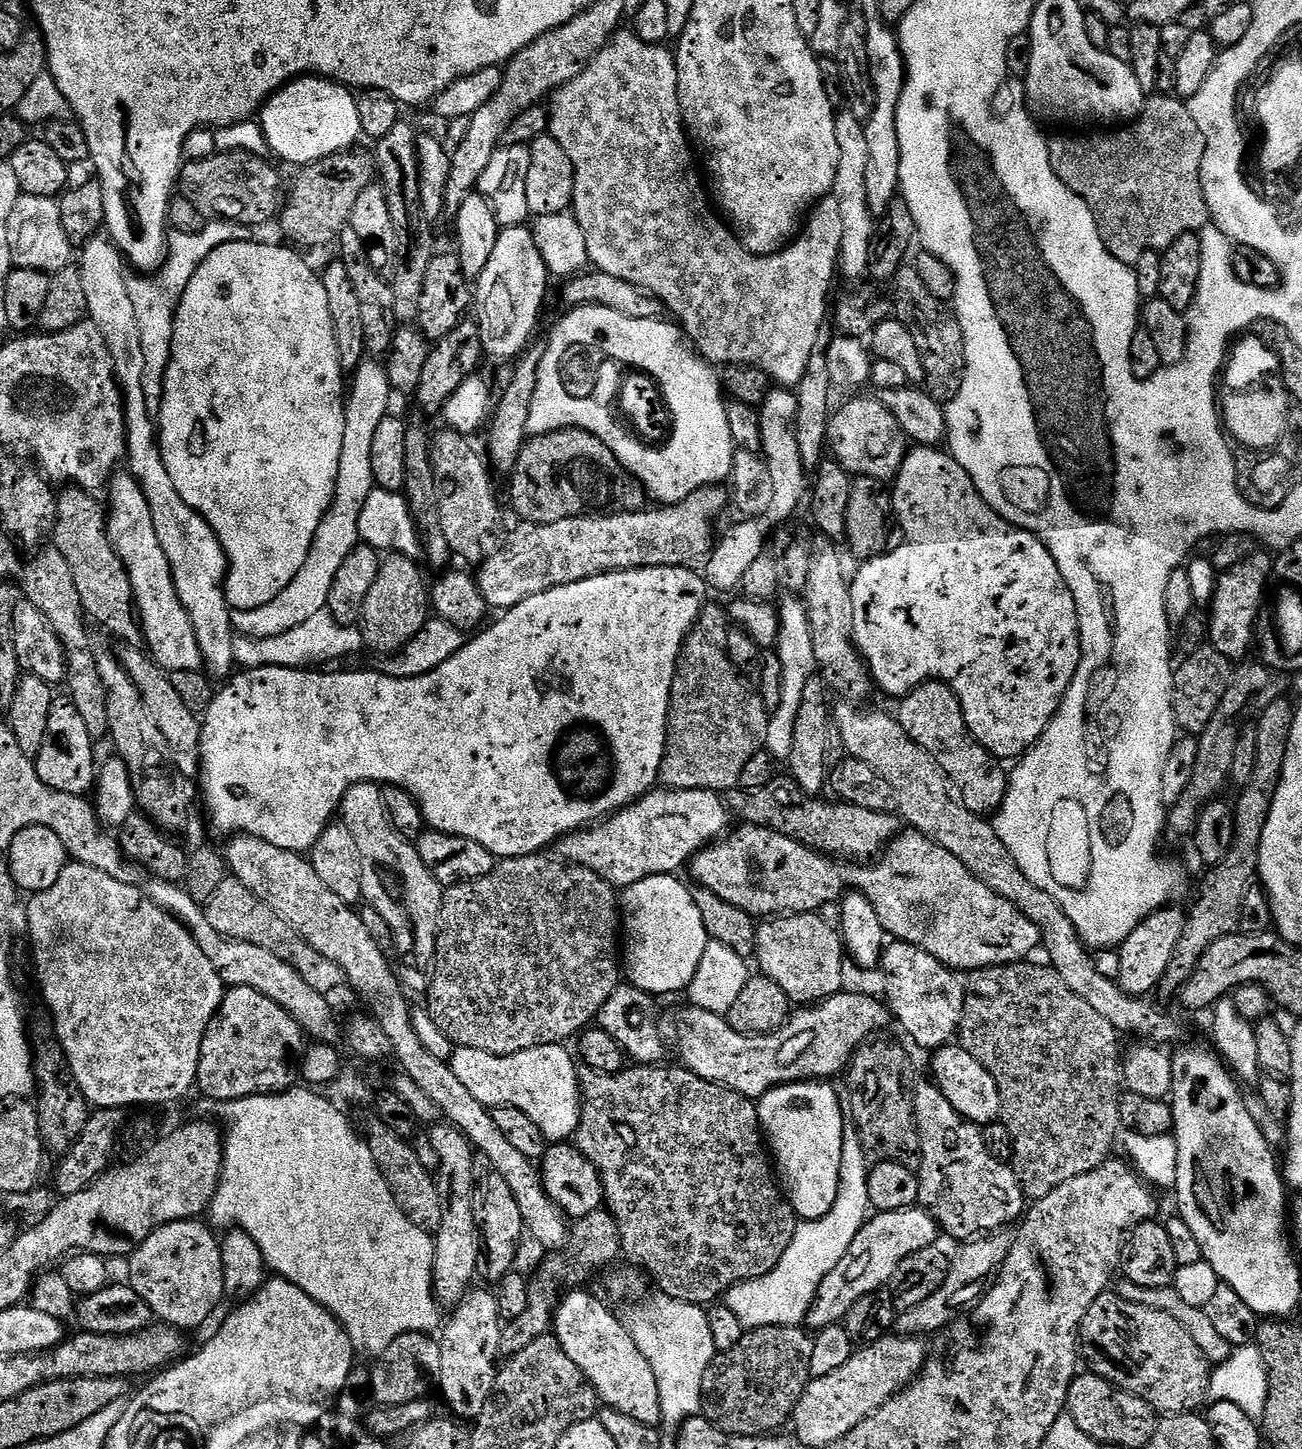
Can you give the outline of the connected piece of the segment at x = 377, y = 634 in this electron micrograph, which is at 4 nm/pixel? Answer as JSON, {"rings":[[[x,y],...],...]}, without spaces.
{"rings":[[[395,554],[381,559],[378,576],[366,596],[358,621],[369,649],[384,652],[380,654],[401,652],[430,619],[430,588],[427,583],[424,585],[418,564],[415,559]]]}

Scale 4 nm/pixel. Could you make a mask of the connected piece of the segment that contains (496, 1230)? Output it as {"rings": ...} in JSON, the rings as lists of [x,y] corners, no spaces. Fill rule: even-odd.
{"rings":[[[477,1154],[474,1158],[474,1170],[472,1171],[476,1179],[476,1189],[472,1199],[472,1209],[474,1210],[474,1222],[480,1235],[481,1254],[478,1258],[477,1275],[483,1280],[498,1282],[505,1274],[513,1271],[516,1260],[516,1251],[520,1248],[520,1239],[526,1236],[526,1229],[522,1213],[515,1201],[514,1194],[506,1184],[489,1158]]]}

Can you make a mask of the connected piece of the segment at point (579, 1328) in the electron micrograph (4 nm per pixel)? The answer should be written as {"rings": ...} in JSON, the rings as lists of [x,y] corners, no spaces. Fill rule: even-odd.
{"rings":[[[569,1291],[557,1303],[554,1313],[556,1341],[562,1350],[566,1350],[570,1362],[574,1362],[574,1366],[578,1366],[578,1370],[582,1370],[582,1374],[594,1386],[596,1396],[605,1407],[626,1414],[626,1418],[634,1418],[634,1422],[659,1425],[662,1417],[658,1378],[654,1378],[650,1362],[638,1350],[625,1321],[621,1317],[619,1320],[598,1297],[584,1291]]]}

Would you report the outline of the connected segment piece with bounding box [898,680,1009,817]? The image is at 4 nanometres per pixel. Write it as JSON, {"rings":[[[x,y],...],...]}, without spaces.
{"rings":[[[927,680],[913,688],[899,704],[898,719],[906,734],[919,748],[926,750],[930,758],[934,758],[964,808],[982,817],[996,813],[1008,792],[1009,773],[1003,772],[1001,761],[972,737],[962,714],[962,706],[948,686],[938,680]]]}

